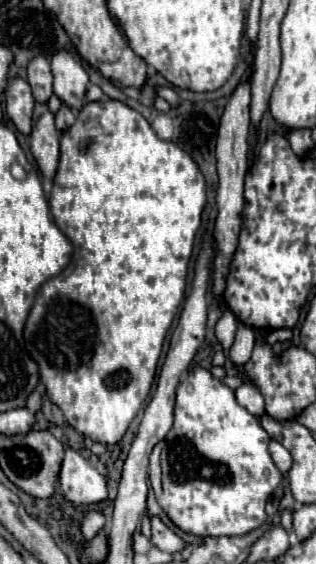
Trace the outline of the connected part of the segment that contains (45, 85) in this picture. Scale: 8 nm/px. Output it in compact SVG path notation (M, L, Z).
M35 58L27 66L27 80L37 102L49 102L53 96L53 74L47 58Z

